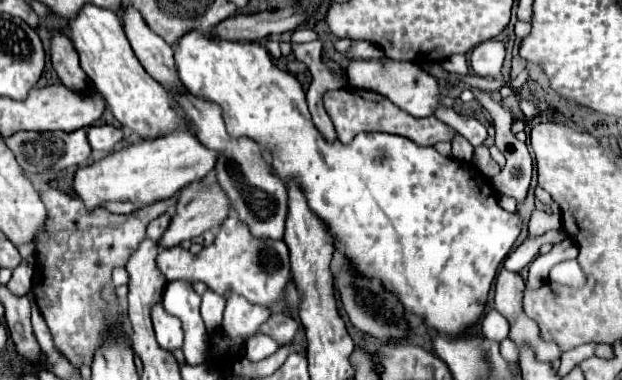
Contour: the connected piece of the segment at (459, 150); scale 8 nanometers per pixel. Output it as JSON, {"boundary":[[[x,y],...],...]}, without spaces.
{"boundary":[[[457,136],[453,140],[453,158],[463,160],[463,162],[471,162],[471,156],[473,156],[473,146],[463,136]]]}

